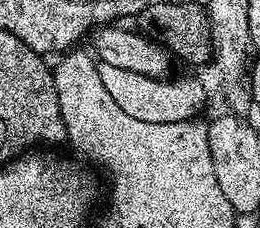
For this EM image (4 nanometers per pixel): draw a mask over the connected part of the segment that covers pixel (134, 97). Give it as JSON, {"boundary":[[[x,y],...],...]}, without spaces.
{"boundary":[[[98,62],[97,70],[103,87],[111,94],[111,99],[136,120],[143,123],[177,123],[196,118],[204,103],[205,91],[195,79],[169,81],[166,78],[153,78],[139,75],[138,72],[126,71],[111,63]]]}

